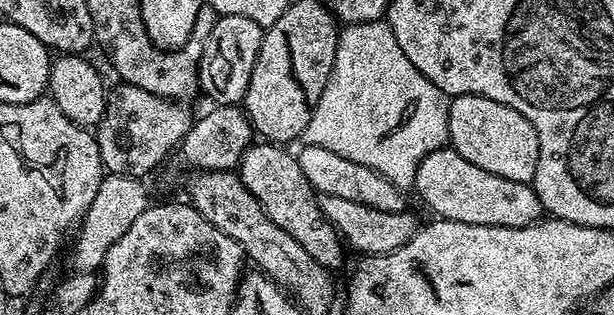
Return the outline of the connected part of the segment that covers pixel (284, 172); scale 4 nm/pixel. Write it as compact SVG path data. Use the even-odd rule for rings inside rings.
M250 143L237 165L237 175L273 223L291 234L319 264L330 267L341 252L341 236L323 214L318 197L303 176L300 161L283 150L274 143Z

